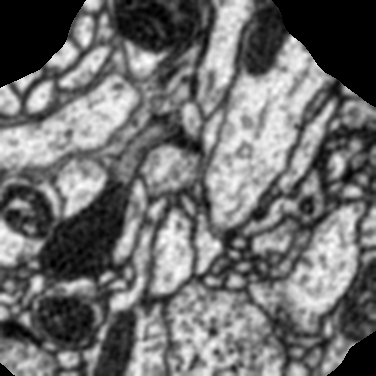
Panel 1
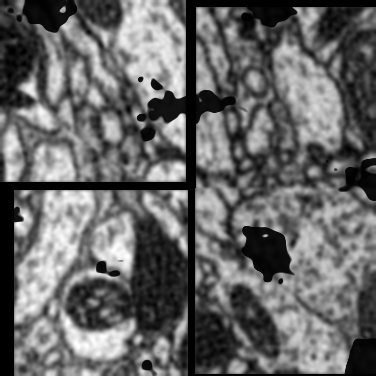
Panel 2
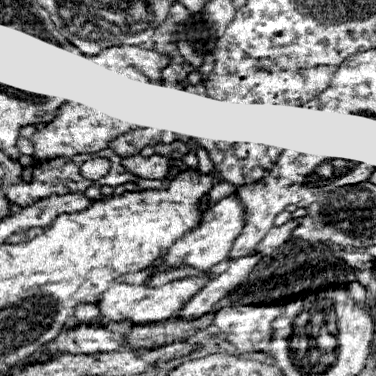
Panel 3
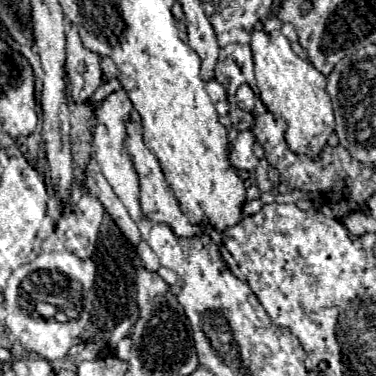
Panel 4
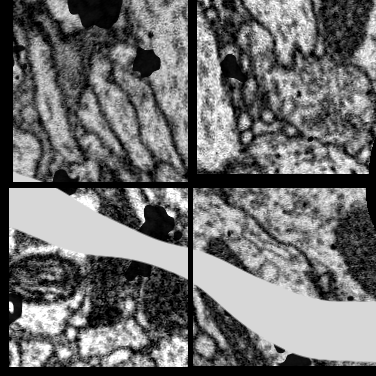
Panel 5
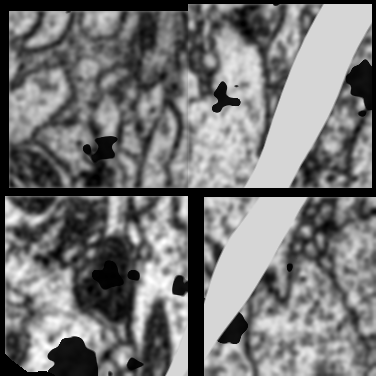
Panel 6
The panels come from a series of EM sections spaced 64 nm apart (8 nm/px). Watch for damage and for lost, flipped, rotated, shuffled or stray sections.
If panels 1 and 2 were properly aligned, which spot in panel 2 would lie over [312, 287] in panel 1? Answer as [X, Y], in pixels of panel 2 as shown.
[320, 132]

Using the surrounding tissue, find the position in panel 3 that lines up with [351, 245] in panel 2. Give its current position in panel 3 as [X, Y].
[275, 32]

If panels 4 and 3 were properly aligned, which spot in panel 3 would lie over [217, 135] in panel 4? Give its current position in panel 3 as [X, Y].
[134, 193]

